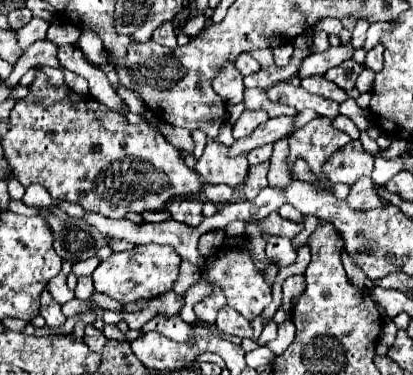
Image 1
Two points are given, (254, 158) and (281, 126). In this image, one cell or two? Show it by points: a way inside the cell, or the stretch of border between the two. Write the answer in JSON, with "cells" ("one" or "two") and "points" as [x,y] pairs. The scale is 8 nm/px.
{"cells":"two","points":[[247,157],[249,155],[249,152],[251,152],[251,150],[254,150],[255,148],[260,148],[261,146],[266,146],[267,144],[273,145]]}

